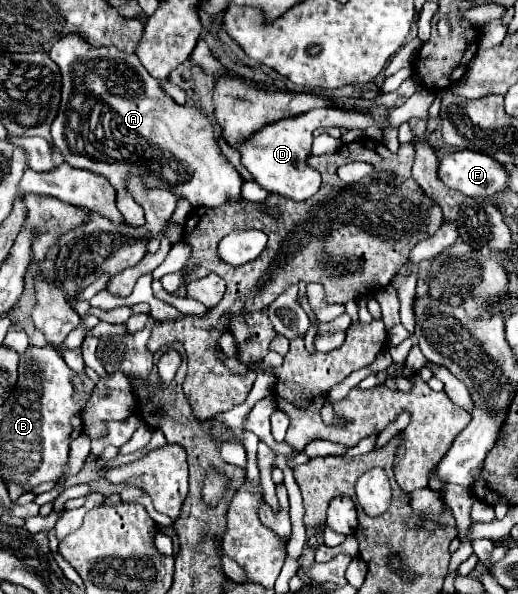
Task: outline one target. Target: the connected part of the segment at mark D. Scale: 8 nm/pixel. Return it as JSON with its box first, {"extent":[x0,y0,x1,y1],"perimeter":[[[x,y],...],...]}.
{"extent":[239,91,435,201],"perimeter":[[[417,91],[405,101],[405,105],[393,109],[391,115],[385,117],[385,119],[375,119],[369,113],[345,111],[345,109],[339,109],[339,107],[327,107],[327,109],[307,111],[307,113],[303,113],[299,117],[293,117],[293,119],[275,121],[269,127],[257,131],[251,139],[247,139],[241,145],[241,149],[239,149],[241,163],[251,171],[255,181],[261,187],[265,187],[267,191],[289,197],[293,201],[305,201],[313,193],[317,193],[319,187],[321,187],[321,173],[317,173],[315,169],[311,169],[307,165],[307,159],[311,155],[313,131],[315,129],[320,127],[338,127],[344,130],[364,130],[367,127],[377,127],[377,129],[395,127],[397,129],[401,123],[405,123],[405,119],[411,119],[411,117],[419,117],[423,121],[429,121],[429,107],[431,107],[433,99],[435,99],[433,91]]]}

